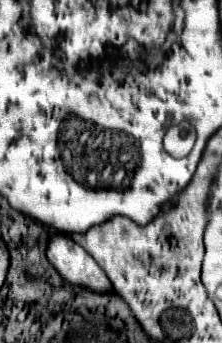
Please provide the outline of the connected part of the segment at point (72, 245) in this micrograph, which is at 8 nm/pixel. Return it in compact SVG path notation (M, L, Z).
M53 235L47 245L47 259L69 283L83 285L93 291L111 291L111 281L95 259L69 237Z

